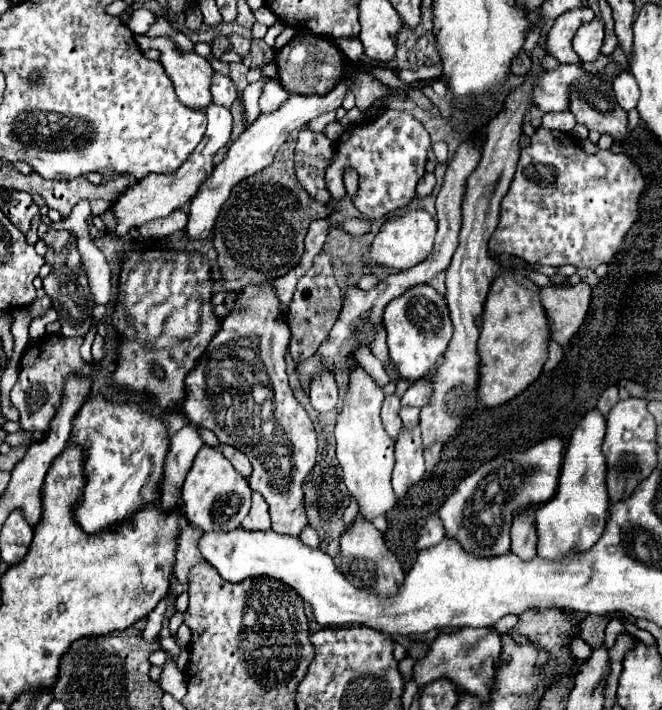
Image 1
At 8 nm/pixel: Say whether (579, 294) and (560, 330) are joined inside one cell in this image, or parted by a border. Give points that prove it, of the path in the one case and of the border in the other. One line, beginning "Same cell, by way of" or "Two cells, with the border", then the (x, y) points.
Same cell, by way of (567, 312)

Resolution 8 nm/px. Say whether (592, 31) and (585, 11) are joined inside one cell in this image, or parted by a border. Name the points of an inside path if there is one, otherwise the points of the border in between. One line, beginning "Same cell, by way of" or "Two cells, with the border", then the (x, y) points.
Two cells, with the border (572, 54), (572, 41), (577, 30), (583, 24), (592, 22), (596, 17)

